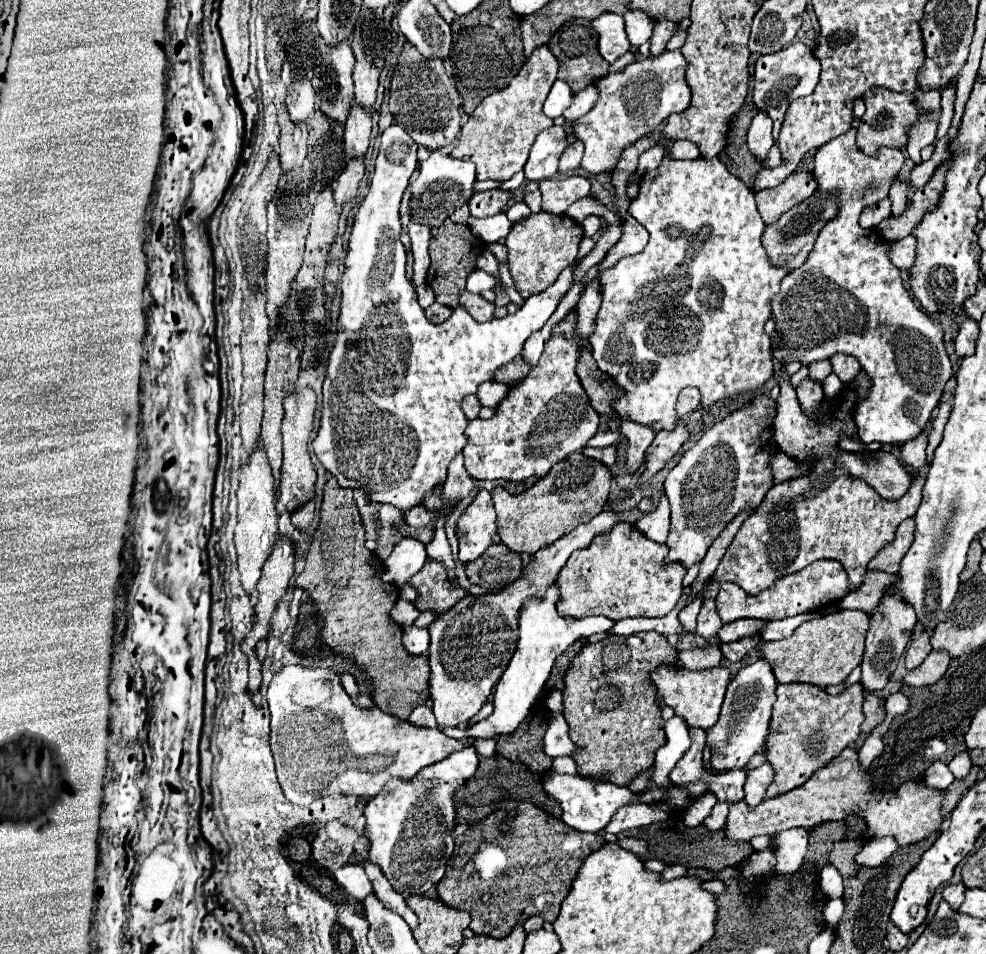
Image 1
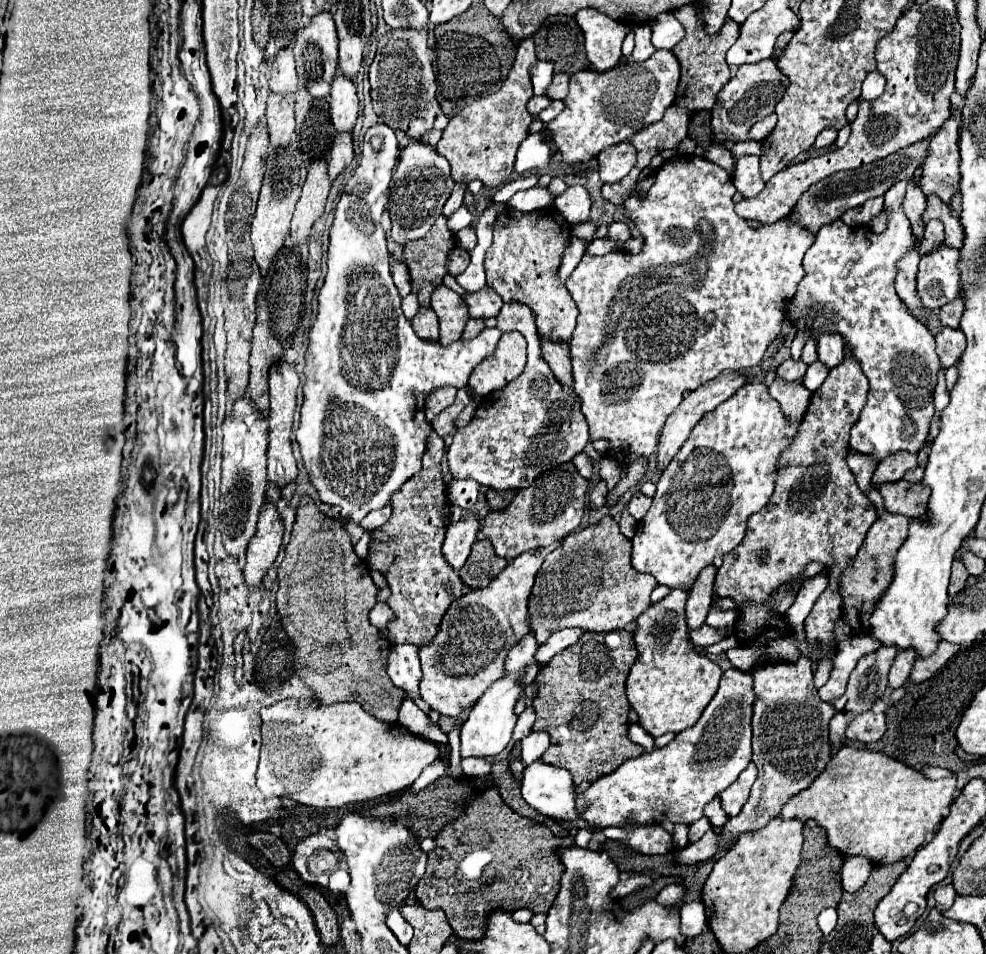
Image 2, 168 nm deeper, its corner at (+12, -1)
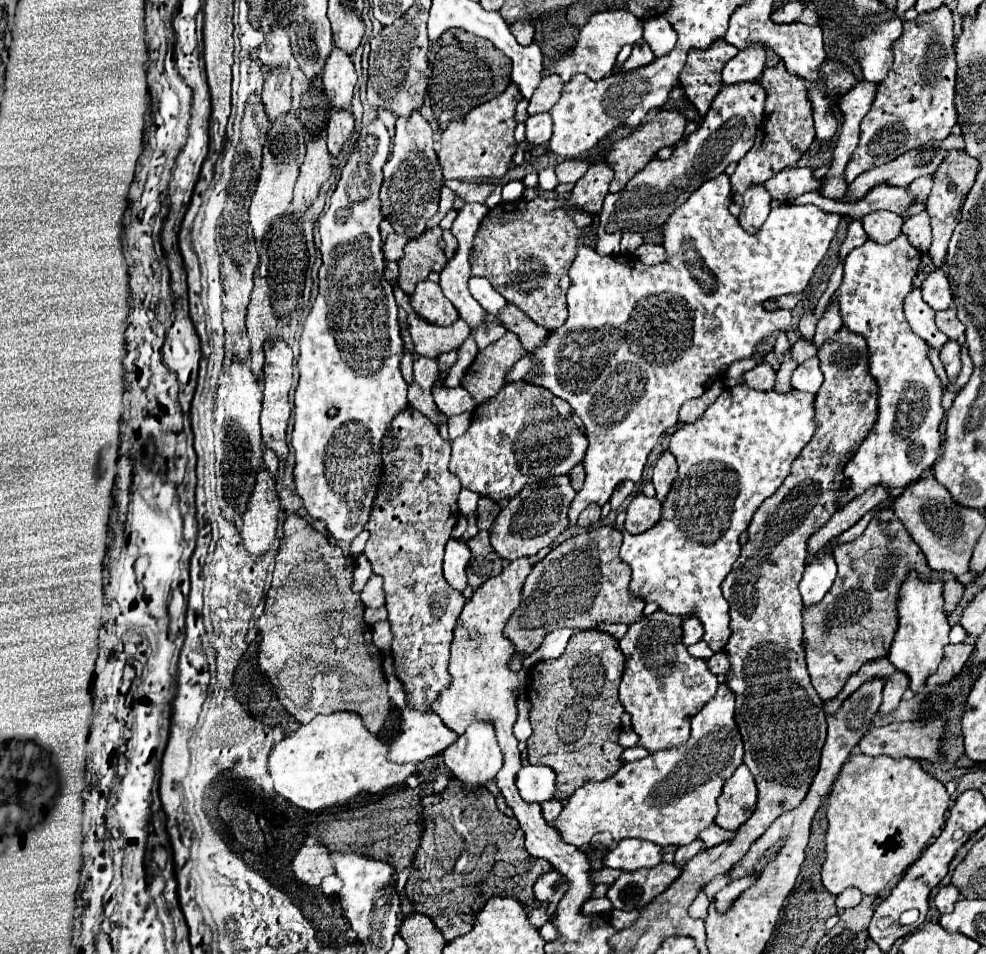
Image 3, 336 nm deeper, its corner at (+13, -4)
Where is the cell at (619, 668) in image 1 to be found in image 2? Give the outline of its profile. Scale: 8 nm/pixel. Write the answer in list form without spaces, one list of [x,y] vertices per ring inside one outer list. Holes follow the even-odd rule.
[[[621,629],[617,631],[617,635],[621,637],[621,645],[611,649],[605,641],[607,633],[587,631],[581,635],[581,639],[575,645],[557,653],[537,675],[539,695],[533,699],[533,707],[537,713],[537,721],[533,729],[545,729],[551,735],[551,747],[545,751],[543,761],[567,769],[573,775],[575,785],[581,785],[583,781],[593,783],[599,777],[613,773],[627,759],[639,757],[645,751],[641,745],[629,741],[627,737],[629,731],[627,715],[631,711],[631,705],[625,695],[625,679],[627,673],[631,671],[631,665],[637,661],[639,653],[635,649],[631,631]]]

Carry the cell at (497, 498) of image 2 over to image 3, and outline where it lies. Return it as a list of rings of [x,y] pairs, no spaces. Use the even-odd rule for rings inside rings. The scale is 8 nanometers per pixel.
[[[482,496],[478,500],[478,508],[476,508],[476,526],[480,530],[490,530],[490,526],[494,524],[498,512],[500,512],[500,506],[494,500]]]

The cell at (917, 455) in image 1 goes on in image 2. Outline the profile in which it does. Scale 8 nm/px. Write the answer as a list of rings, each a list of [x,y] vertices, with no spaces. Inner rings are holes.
[[[891,453],[891,457],[885,457],[873,475],[873,485],[879,487],[881,483],[899,481],[905,471],[917,467],[917,455],[915,453]]]

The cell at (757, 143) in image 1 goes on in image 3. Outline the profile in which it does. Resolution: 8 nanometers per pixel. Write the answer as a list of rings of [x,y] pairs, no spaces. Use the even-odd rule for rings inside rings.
[[[752,186],[750,190],[746,190],[742,212],[738,216],[740,226],[750,234],[758,234],[768,214],[770,214],[770,194],[766,192],[766,188]]]

